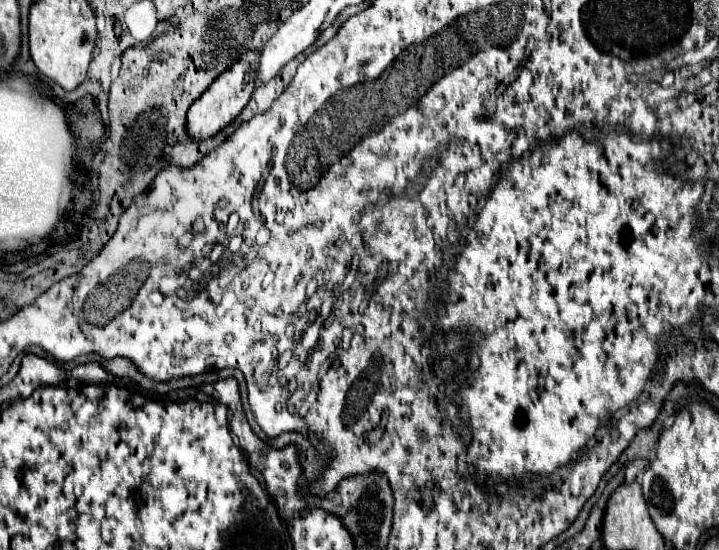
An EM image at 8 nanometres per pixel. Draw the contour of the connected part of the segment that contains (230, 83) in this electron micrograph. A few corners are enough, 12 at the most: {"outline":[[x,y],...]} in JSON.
{"outline":[[258,51],[232,63],[188,113],[188,135],[204,141],[246,107]]}

